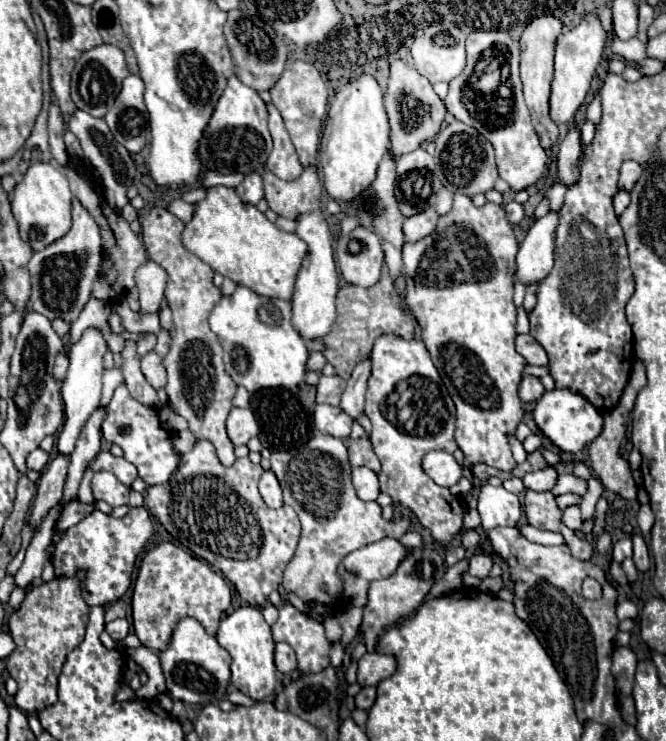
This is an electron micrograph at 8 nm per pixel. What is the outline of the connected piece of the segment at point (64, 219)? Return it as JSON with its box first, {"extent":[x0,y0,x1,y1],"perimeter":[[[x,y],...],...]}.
{"extent":[12,162,72,250],"perimeter":[[[38,162],[28,168],[22,182],[16,184],[12,198],[12,212],[20,226],[20,236],[32,246],[32,250],[42,250],[48,244],[56,242],[70,230],[70,212],[72,212],[72,192],[68,180],[60,168],[54,168],[48,162]]]}

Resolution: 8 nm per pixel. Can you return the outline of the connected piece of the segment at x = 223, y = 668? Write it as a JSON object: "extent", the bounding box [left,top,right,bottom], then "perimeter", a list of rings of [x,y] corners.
{"extent":[160,620,232,704],"perimeter":[[[180,620],[168,650],[160,654],[168,694],[186,704],[212,704],[224,700],[230,682],[230,660],[232,658],[228,658],[228,652],[216,642],[214,636],[206,634],[198,620]]]}

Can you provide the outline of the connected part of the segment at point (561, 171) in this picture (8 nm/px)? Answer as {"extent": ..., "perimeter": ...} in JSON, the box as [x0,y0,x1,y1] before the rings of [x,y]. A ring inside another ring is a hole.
{"extent":[556,128,582,186],"perimeter":[[[572,128],[568,136],[562,140],[558,150],[558,162],[556,162],[556,182],[562,186],[572,186],[576,178],[580,178],[580,156],[582,156],[582,142],[580,132]]]}

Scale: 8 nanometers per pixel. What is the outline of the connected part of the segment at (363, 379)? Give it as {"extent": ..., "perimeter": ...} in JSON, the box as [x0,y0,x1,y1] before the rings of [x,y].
{"extent":[340,360,370,420],"perimeter":[[[364,360],[354,368],[352,376],[348,378],[348,386],[342,394],[340,408],[352,420],[358,420],[360,416],[364,416],[364,394],[366,394],[368,376],[370,376],[370,360]]]}

